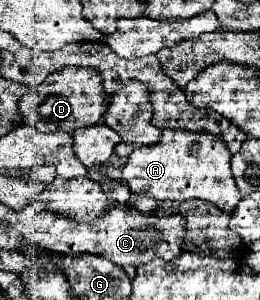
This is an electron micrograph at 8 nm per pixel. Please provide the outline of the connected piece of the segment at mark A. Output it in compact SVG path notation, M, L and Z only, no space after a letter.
M164 128L160 142L132 150L126 166L122 168L122 180L128 182L132 194L150 194L156 200L174 202L200 198L212 202L224 212L234 212L236 204L242 200L242 194L230 172L230 156L232 154L228 146L222 144L222 138L206 130L190 132L180 128Z

